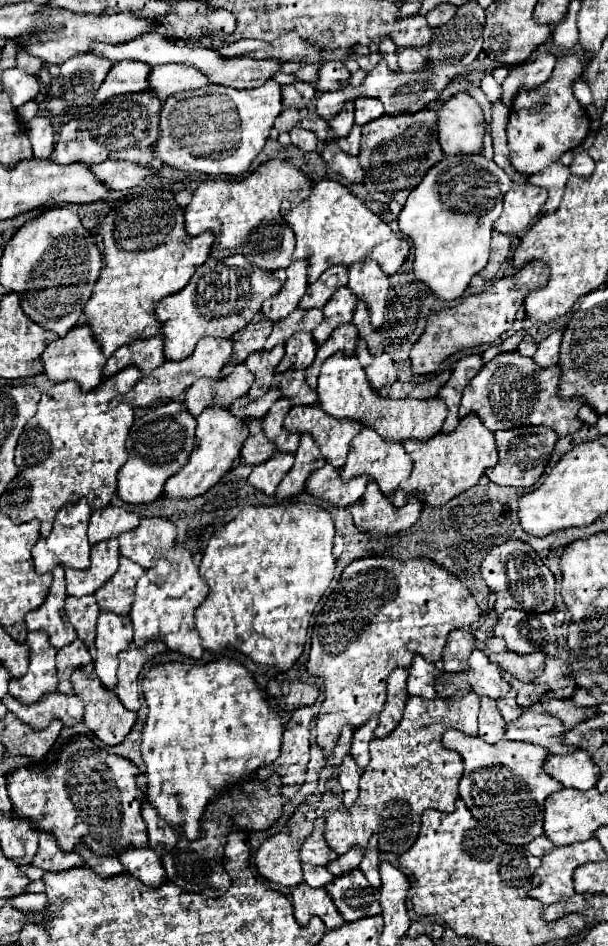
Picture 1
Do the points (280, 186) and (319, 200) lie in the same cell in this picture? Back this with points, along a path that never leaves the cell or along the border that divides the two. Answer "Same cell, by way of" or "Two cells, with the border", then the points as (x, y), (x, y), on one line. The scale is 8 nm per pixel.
Two cells, with the border (282, 216), (281, 209), (284, 201), (290, 201), (293, 205), (304, 202), (309, 198), (314, 183)

